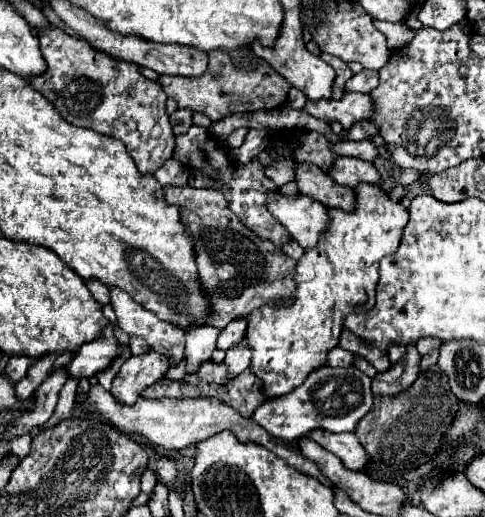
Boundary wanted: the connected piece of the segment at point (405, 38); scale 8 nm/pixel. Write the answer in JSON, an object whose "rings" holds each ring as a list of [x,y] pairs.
{"rings":[[[378,20],[378,30],[382,30],[382,34],[388,38],[388,48],[390,50],[398,50],[398,48],[408,46],[412,42],[412,38],[416,36],[416,30],[410,30],[404,22],[388,24],[388,22]]]}

